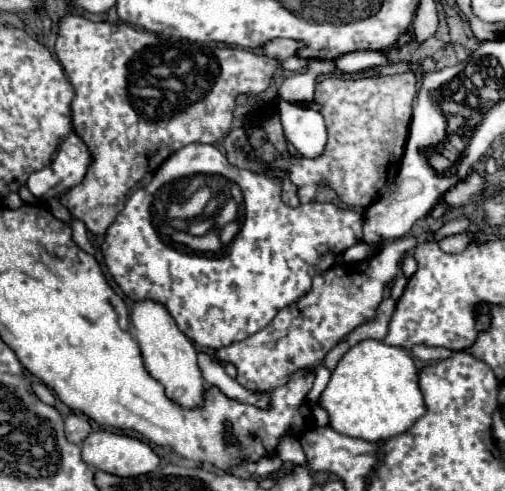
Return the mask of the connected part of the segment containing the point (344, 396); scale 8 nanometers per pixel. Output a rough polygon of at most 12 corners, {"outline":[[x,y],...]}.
{"outline":[[361,340],[319,406],[345,436],[379,442],[425,414],[409,352]]}

